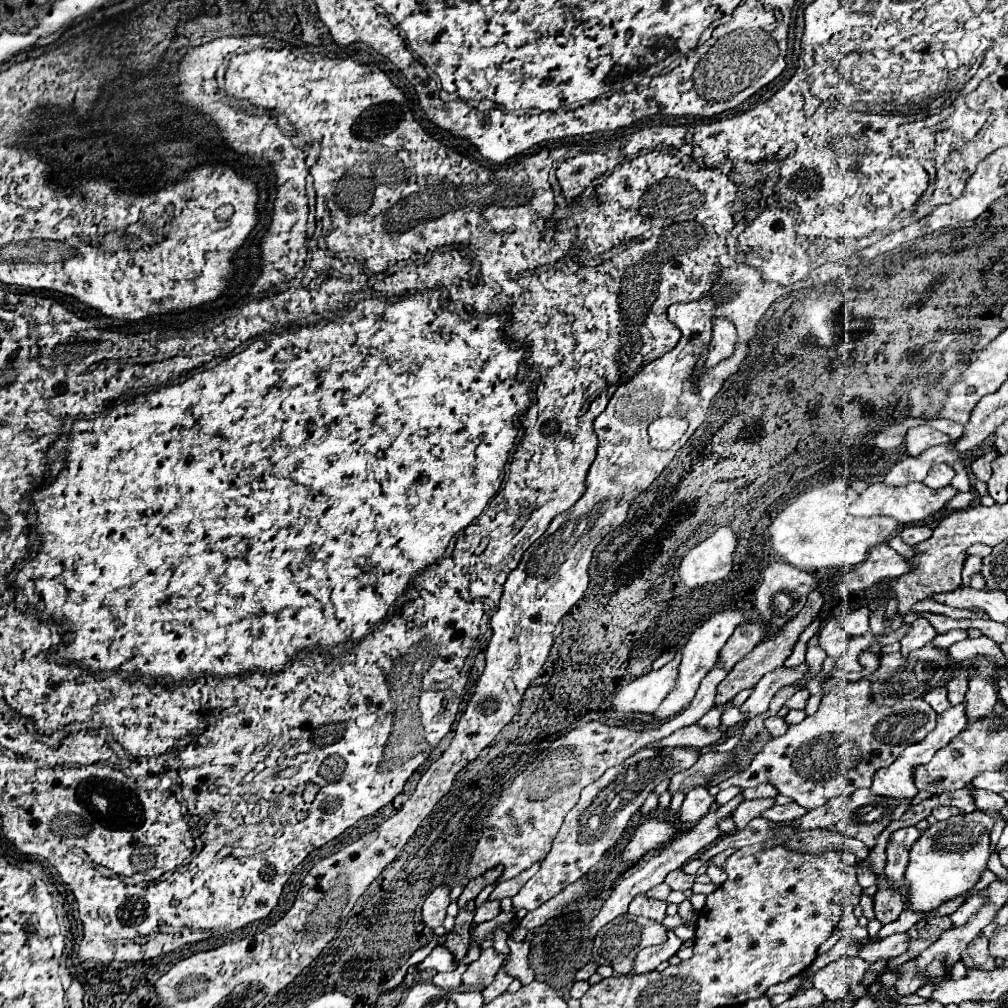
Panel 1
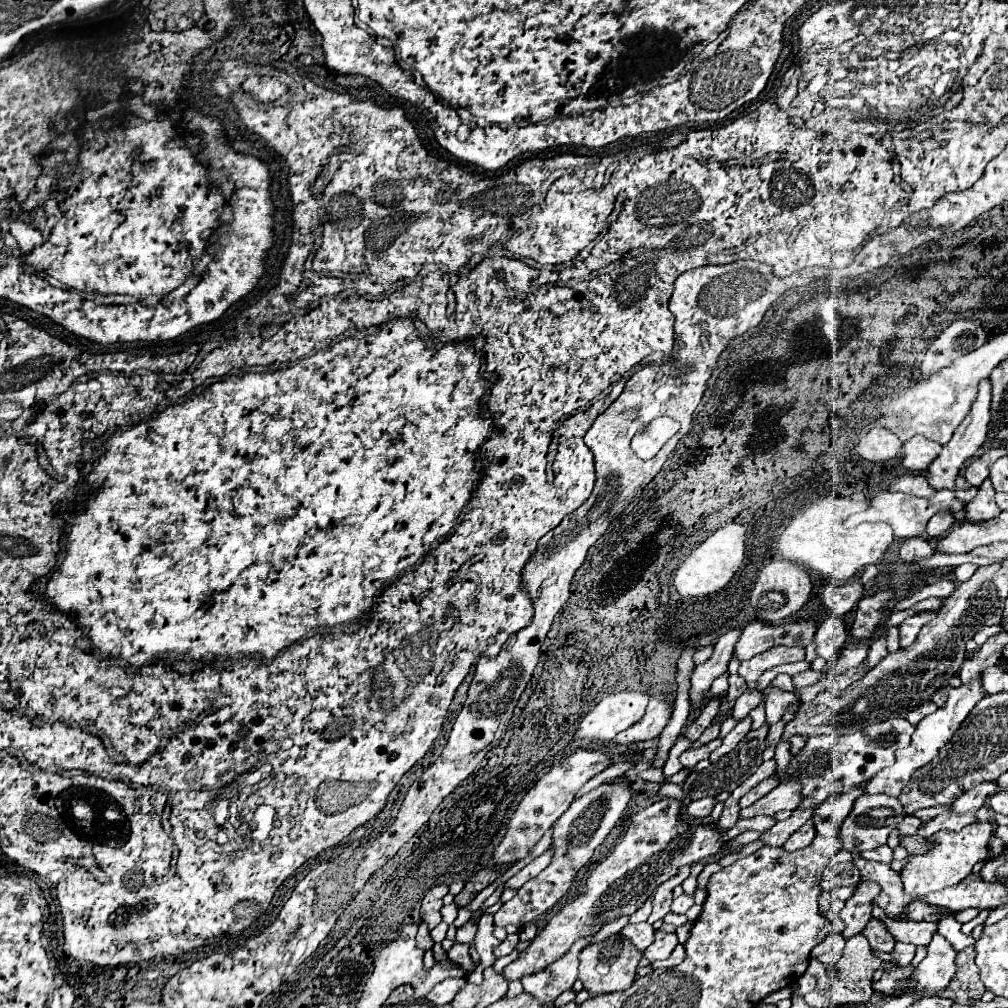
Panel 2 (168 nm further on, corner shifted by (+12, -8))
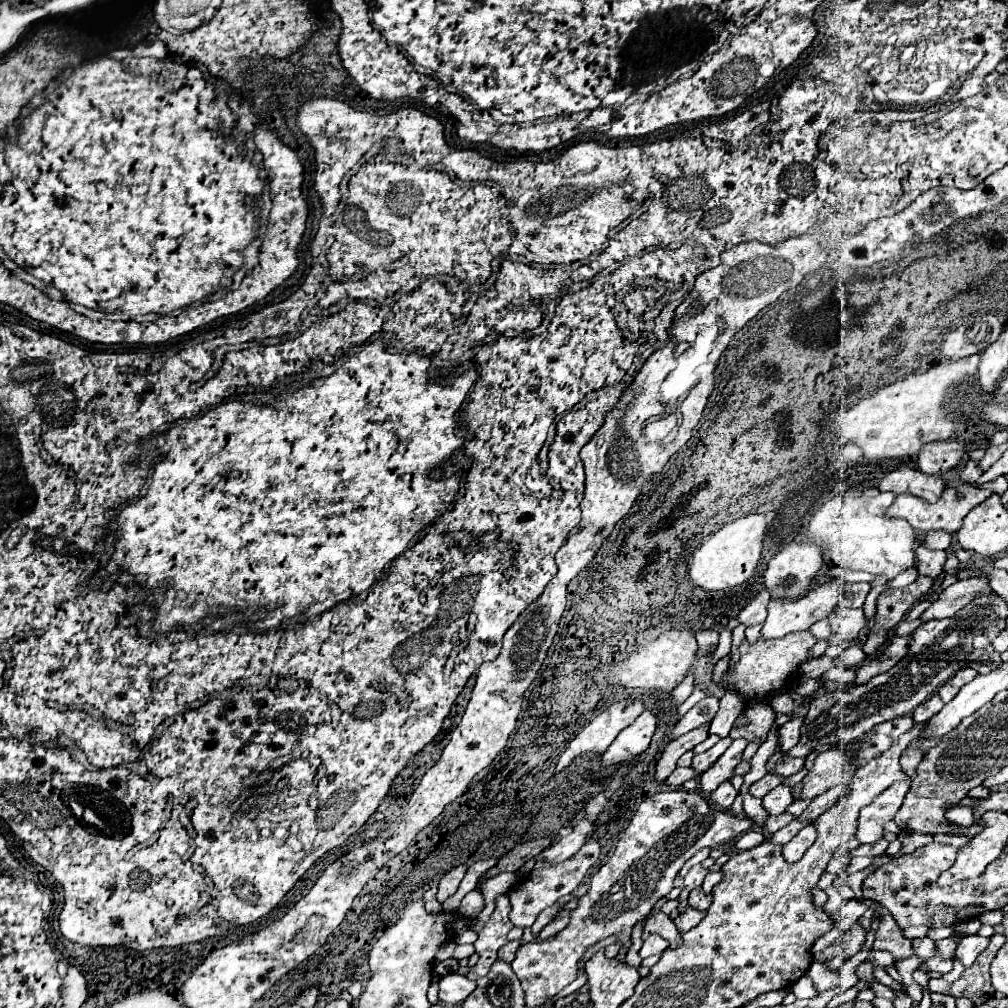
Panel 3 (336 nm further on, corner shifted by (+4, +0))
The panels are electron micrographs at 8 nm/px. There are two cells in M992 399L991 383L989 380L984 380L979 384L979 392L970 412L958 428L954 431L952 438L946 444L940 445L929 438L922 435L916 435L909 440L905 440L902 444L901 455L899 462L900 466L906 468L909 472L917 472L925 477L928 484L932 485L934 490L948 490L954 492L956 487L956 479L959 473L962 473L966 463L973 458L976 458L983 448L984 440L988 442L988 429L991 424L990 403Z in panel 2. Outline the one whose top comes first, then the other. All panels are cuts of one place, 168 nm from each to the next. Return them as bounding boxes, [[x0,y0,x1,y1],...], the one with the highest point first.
[[921,380,992,492],[899,435,942,474]]

